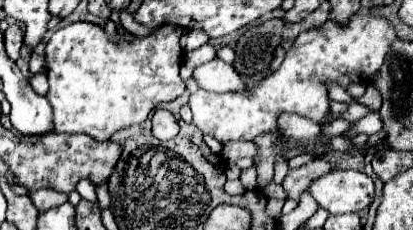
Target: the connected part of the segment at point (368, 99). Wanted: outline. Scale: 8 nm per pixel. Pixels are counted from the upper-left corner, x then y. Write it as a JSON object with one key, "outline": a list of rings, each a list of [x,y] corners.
{"outline":[[[367,85],[367,91],[361,98],[357,98],[357,102],[361,102],[361,105],[369,107],[371,111],[379,111],[381,109],[381,93],[373,87],[373,85]]]}

